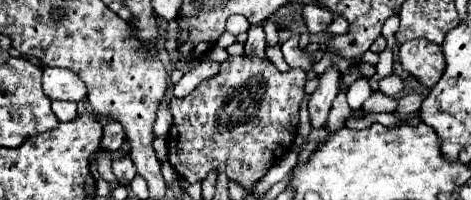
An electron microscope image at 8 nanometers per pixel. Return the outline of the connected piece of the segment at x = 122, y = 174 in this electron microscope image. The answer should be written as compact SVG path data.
M123 156L123 158L115 158L113 160L113 174L121 182L131 182L133 176L137 174L137 170L135 170L135 164L131 162L131 158L129 156Z

